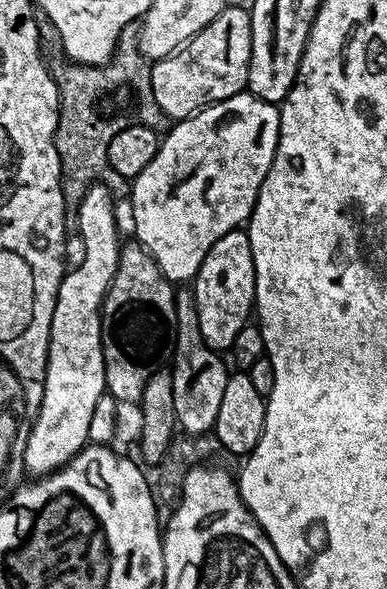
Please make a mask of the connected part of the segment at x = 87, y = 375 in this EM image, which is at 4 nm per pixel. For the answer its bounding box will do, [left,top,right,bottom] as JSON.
[22,183,122,478]

